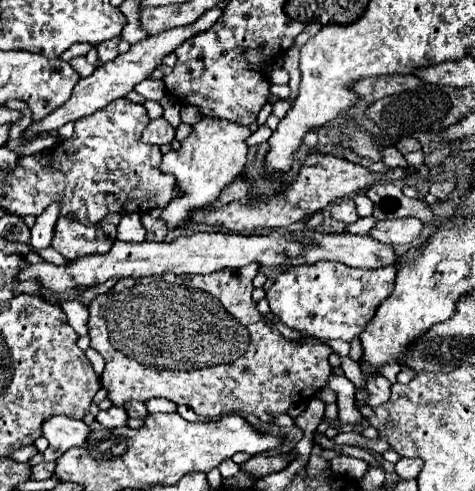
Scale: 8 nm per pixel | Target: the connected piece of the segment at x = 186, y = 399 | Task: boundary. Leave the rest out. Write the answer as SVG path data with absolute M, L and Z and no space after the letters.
M258 264L244 268L226 268L204 276L148 276L122 278L110 292L90 302L88 336L90 348L98 350L104 360L104 390L114 406L152 398L168 398L176 404L188 404L198 416L222 418L228 414L252 414L260 422L274 424L274 418L286 414L288 408L308 404L318 390L326 386L330 376L328 356L332 348L326 344L299 343L286 340L278 330L270 328L252 300L252 280Z

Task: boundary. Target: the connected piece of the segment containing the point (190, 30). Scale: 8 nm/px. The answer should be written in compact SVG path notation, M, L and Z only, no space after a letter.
M216 6L216 8L212 8L212 10L206 10L206 12L204 12L194 24L190 24L190 26L172 28L172 30L162 32L162 34L158 34L158 36L148 36L148 38L142 40L140 44L134 44L134 46L130 48L130 52L120 54L116 60L112 60L112 62L108 62L108 64L102 64L100 68L96 68L96 72L94 72L92 76L80 78L78 84L74 86L72 96L70 96L60 108L56 108L54 112L50 112L44 120L32 122L32 124L26 128L26 132L24 132L22 138L28 142L28 140L36 138L36 136L42 134L42 132L54 132L54 130L58 130L60 126L64 126L66 122L74 122L74 120L78 120L78 118L82 118L82 116L88 116L88 114L92 114L92 112L96 112L96 110L108 106L108 104L110 104L112 100L116 100L116 98L124 98L128 92L134 90L134 86L136 86L138 82L142 82L144 78L148 78L148 74L150 74L156 66L162 64L162 58L164 58L166 54L174 52L174 48L178 48L184 40L188 40L188 38L192 38L192 36L196 36L196 34L208 30L220 16L222 16L222 6Z

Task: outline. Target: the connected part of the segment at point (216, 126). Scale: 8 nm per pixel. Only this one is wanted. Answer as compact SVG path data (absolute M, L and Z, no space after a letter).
M202 118L198 124L192 126L192 134L186 140L182 140L182 146L178 150L170 150L168 154L164 154L160 170L172 172L176 176L176 188L180 192L176 198L168 202L160 216L170 228L190 224L192 212L212 206L220 192L242 176L248 152L246 138L250 134L252 132L246 126L240 126L236 122Z

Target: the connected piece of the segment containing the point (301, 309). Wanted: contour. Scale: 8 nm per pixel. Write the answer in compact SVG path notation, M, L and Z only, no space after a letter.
M322 260L316 264L286 268L266 292L266 298L272 314L290 330L320 340L352 342L360 338L366 324L374 318L380 302L392 294L396 272L396 266L362 270L348 268L340 262Z

